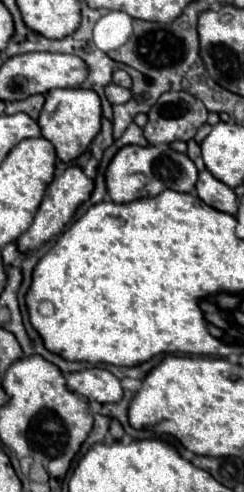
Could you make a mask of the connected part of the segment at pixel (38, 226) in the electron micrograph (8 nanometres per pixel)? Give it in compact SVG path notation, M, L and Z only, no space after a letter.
M69 166L61 176L57 176L57 178L47 186L45 196L43 196L43 202L41 202L37 214L35 214L35 220L33 220L31 228L17 238L19 250L21 250L21 252L35 250L35 248L39 248L43 242L47 242L47 240L51 240L53 236L57 236L57 234L69 224L69 220L73 218L75 210L77 210L85 200L89 200L93 188L95 188L95 182L93 182L89 176L85 176L79 166Z

